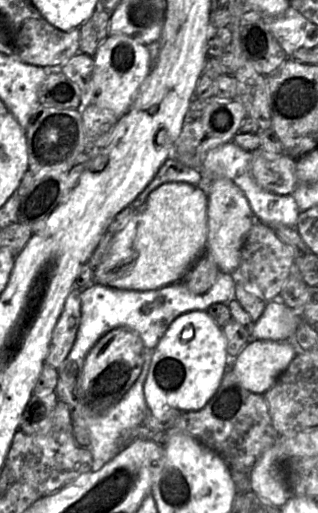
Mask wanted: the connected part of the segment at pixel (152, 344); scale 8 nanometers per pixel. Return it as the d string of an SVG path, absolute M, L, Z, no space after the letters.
M221 272L213 286L200 295L192 293L183 282L149 291L122 290L100 284L83 290L80 296L81 321L77 337L67 359L58 369L55 392L59 400L65 402L68 408L74 408L75 404L81 406L87 416L94 419L93 411L78 397L78 381L86 356L103 335L115 328L126 327L141 338L146 351L151 354L171 323L180 315L191 311L207 311L215 303L228 304L235 300L235 284L235 276Z

